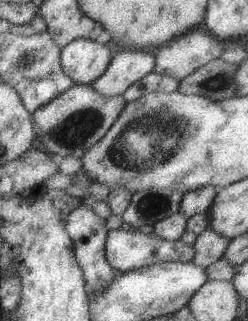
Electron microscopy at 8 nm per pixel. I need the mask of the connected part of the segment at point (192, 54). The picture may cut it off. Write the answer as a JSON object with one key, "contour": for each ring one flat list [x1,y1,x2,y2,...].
{"contour":[[202,27,193,29,160,45,152,71,180,81,211,59,217,59,223,52,221,44]]}

